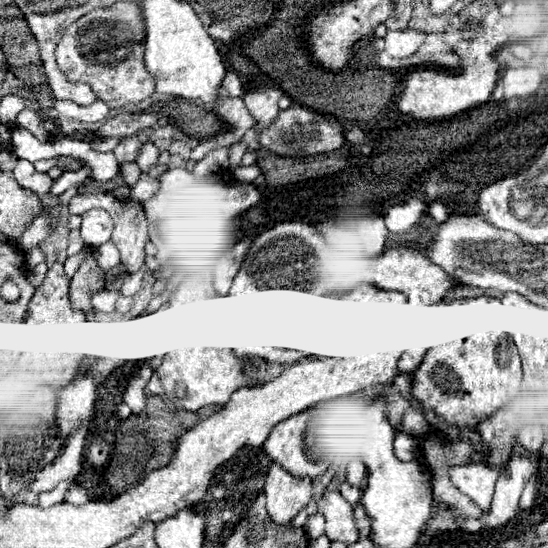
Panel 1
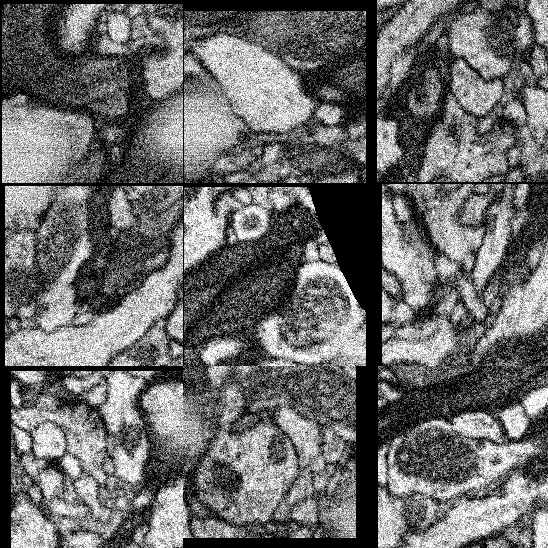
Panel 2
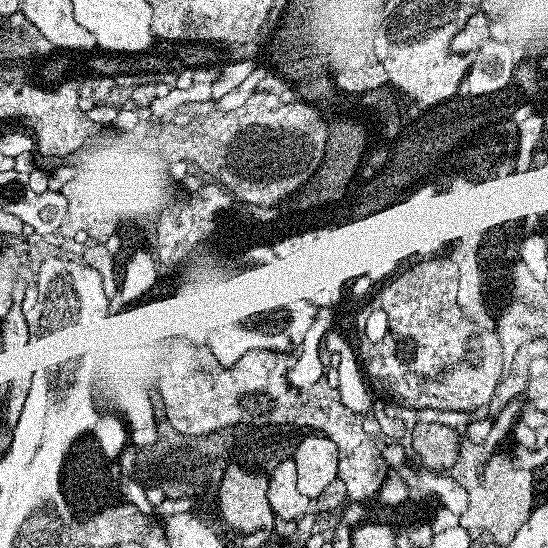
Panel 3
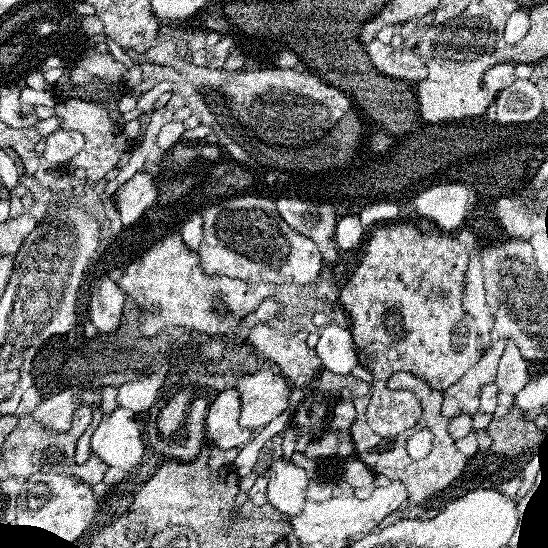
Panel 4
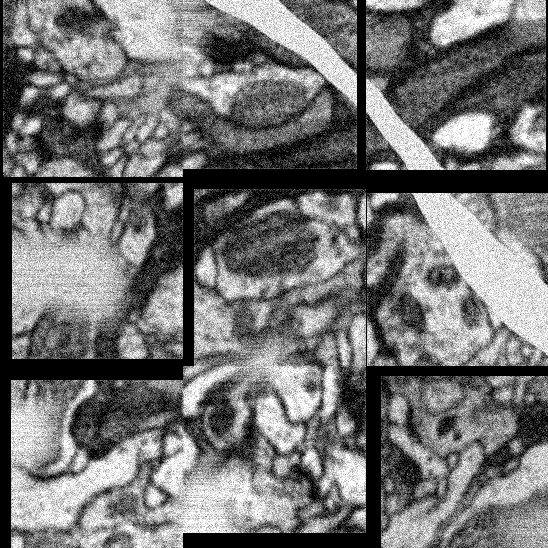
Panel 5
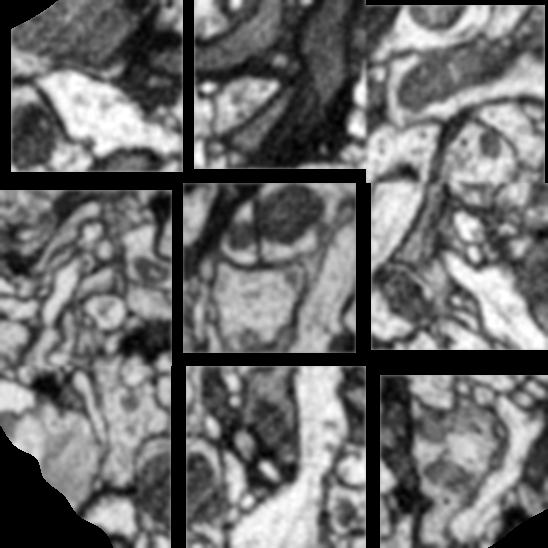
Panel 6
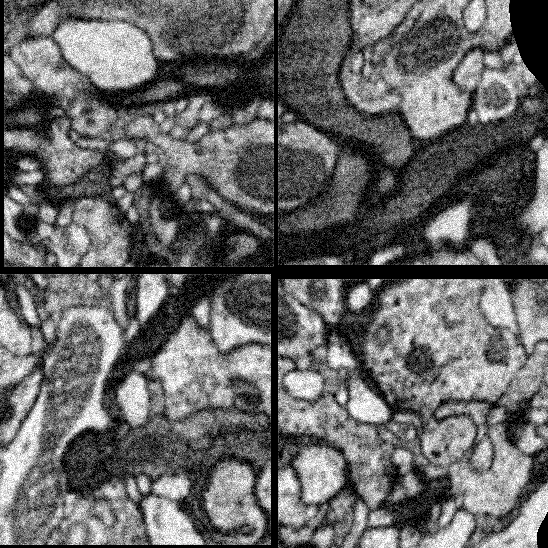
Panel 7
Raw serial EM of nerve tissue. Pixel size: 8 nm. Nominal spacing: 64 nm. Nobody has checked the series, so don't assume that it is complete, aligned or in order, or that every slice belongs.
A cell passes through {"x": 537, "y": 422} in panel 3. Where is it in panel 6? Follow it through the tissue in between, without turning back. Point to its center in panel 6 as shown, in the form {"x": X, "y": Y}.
{"x": 508, "y": 116}

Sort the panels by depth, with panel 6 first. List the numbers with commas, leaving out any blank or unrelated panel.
6, 1, 2, 5, 4, 7, 3

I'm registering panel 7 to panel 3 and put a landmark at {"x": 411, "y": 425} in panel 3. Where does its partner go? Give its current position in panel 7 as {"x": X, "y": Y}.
{"x": 421, "y": 427}

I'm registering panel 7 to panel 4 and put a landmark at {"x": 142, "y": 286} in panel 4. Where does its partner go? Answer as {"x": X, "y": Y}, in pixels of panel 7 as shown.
{"x": 163, "y": 369}

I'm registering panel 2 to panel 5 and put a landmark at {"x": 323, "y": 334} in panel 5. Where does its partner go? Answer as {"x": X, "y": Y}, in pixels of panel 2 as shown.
{"x": 500, "y": 527}

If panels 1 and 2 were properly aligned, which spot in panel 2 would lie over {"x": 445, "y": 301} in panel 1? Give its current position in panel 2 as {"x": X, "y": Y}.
{"x": 225, "y": 440}

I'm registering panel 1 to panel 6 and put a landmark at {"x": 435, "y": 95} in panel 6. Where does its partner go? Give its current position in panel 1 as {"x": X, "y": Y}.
{"x": 479, "y": 263}

